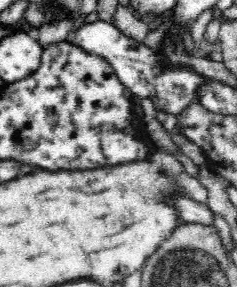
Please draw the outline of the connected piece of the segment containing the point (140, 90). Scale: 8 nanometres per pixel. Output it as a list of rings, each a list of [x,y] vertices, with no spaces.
[[[97,20],[84,23],[73,33],[73,39],[66,41],[78,47],[89,55],[96,55],[109,64],[119,82],[131,91],[134,97],[147,99],[153,108],[167,115],[179,115],[197,99],[197,89],[207,81],[207,78],[189,72],[189,70],[165,70],[160,65],[156,52],[144,43],[125,36],[115,23]]]

